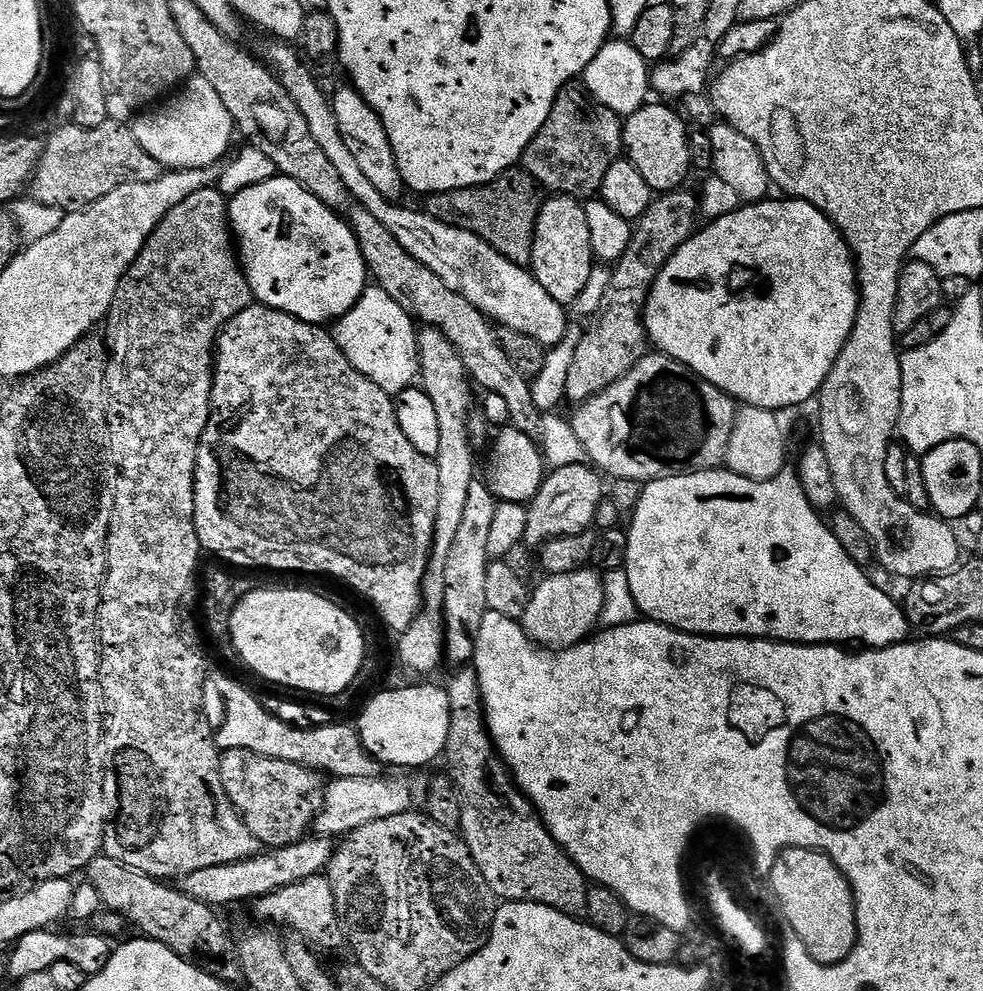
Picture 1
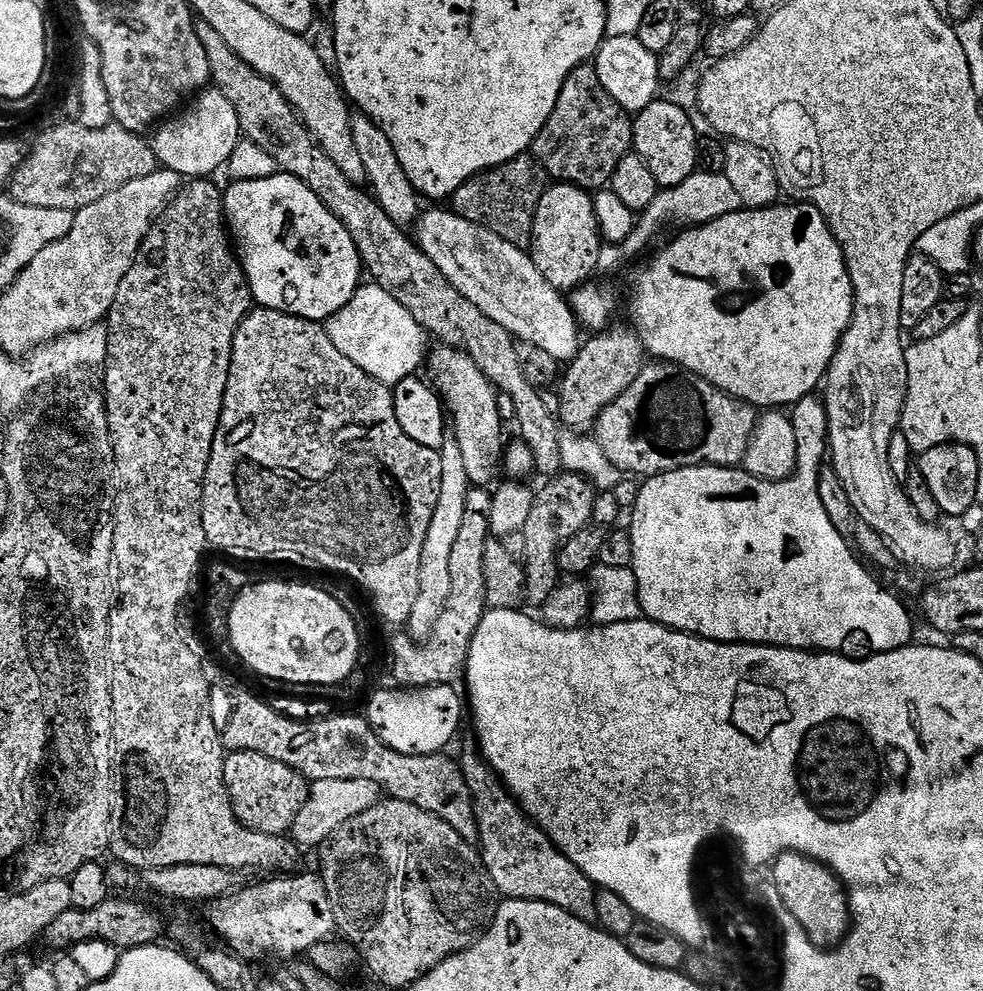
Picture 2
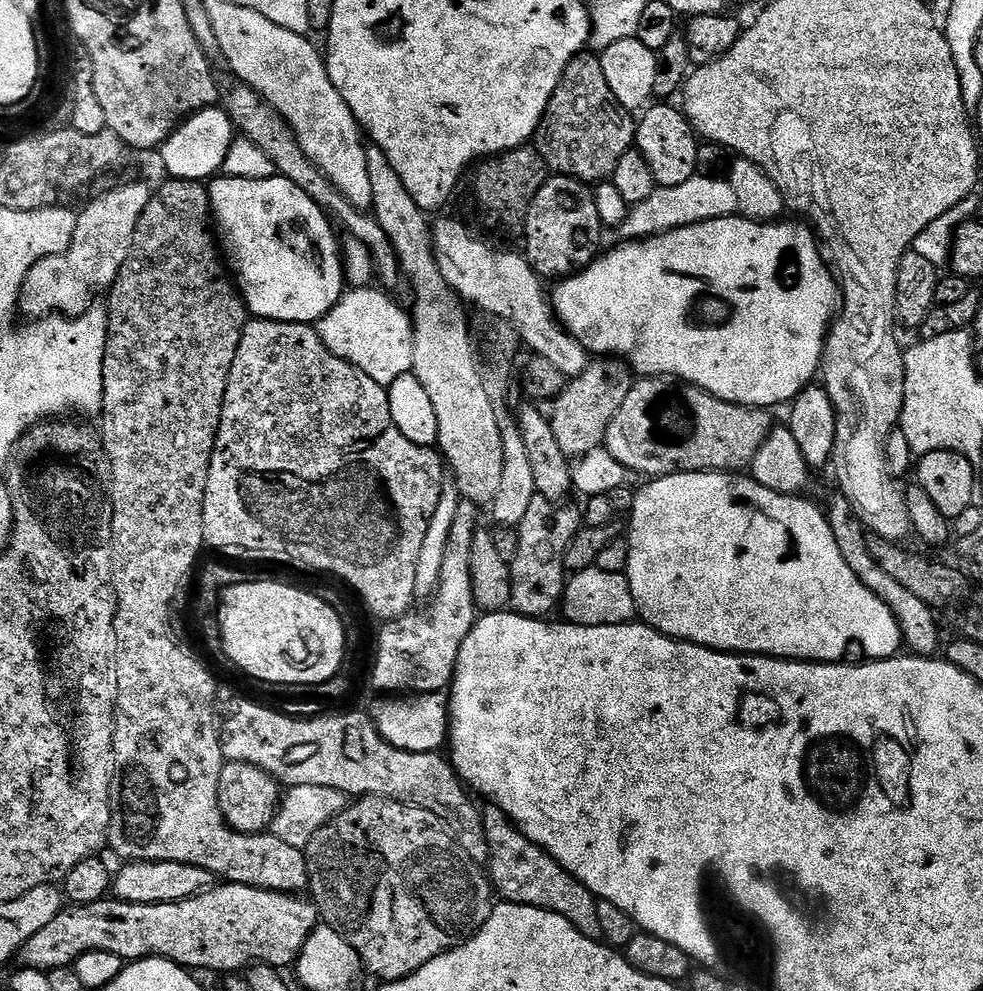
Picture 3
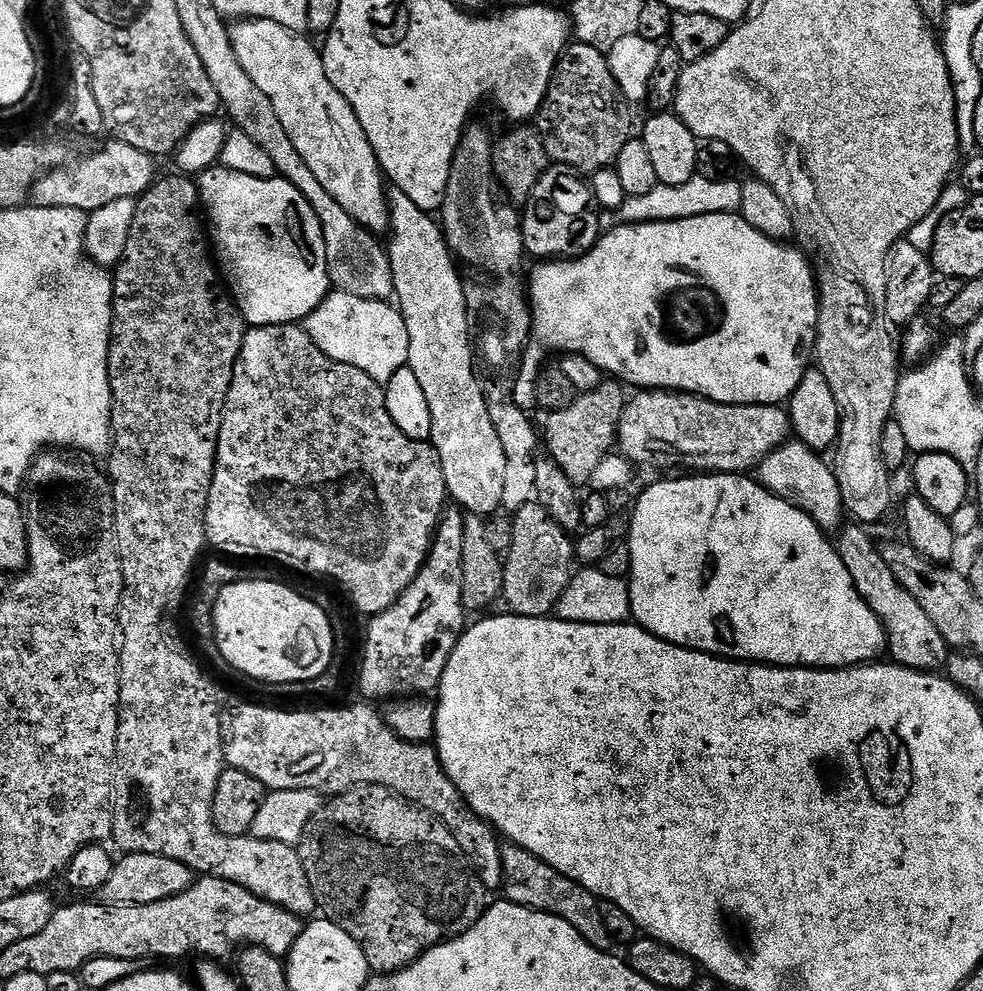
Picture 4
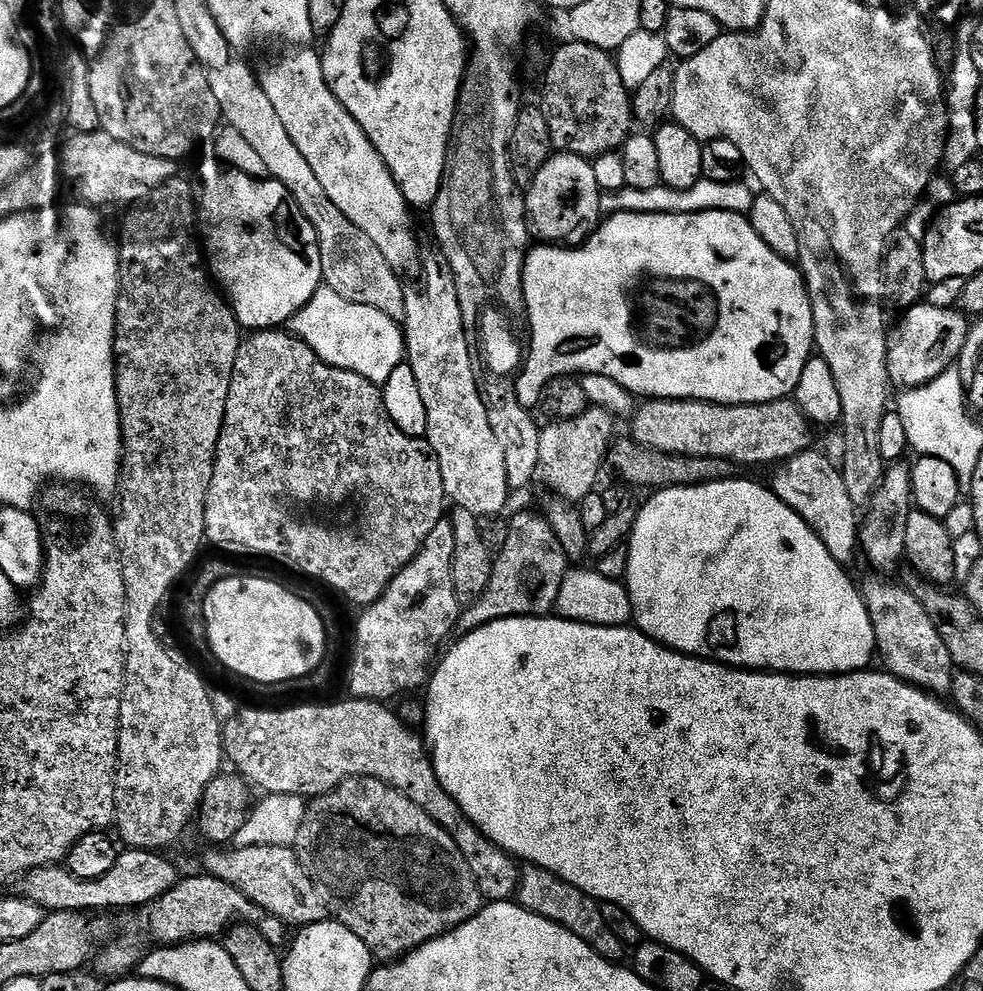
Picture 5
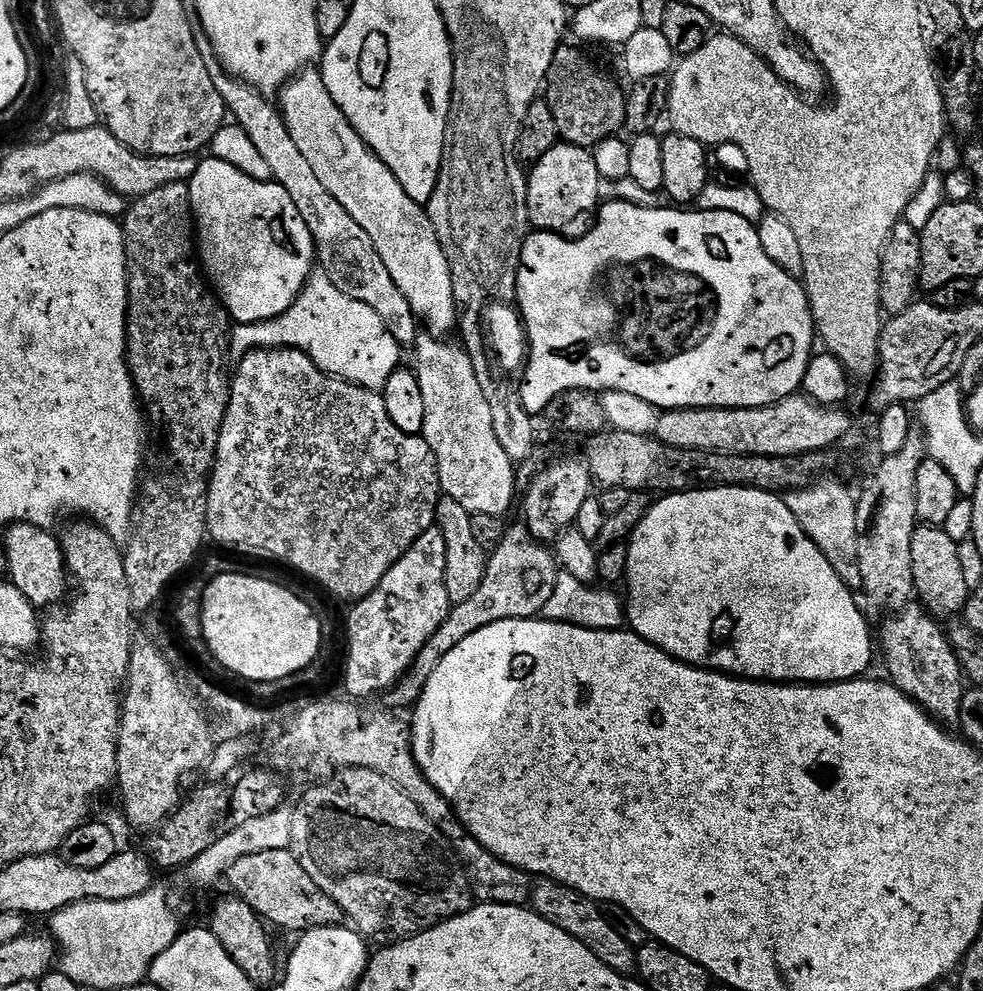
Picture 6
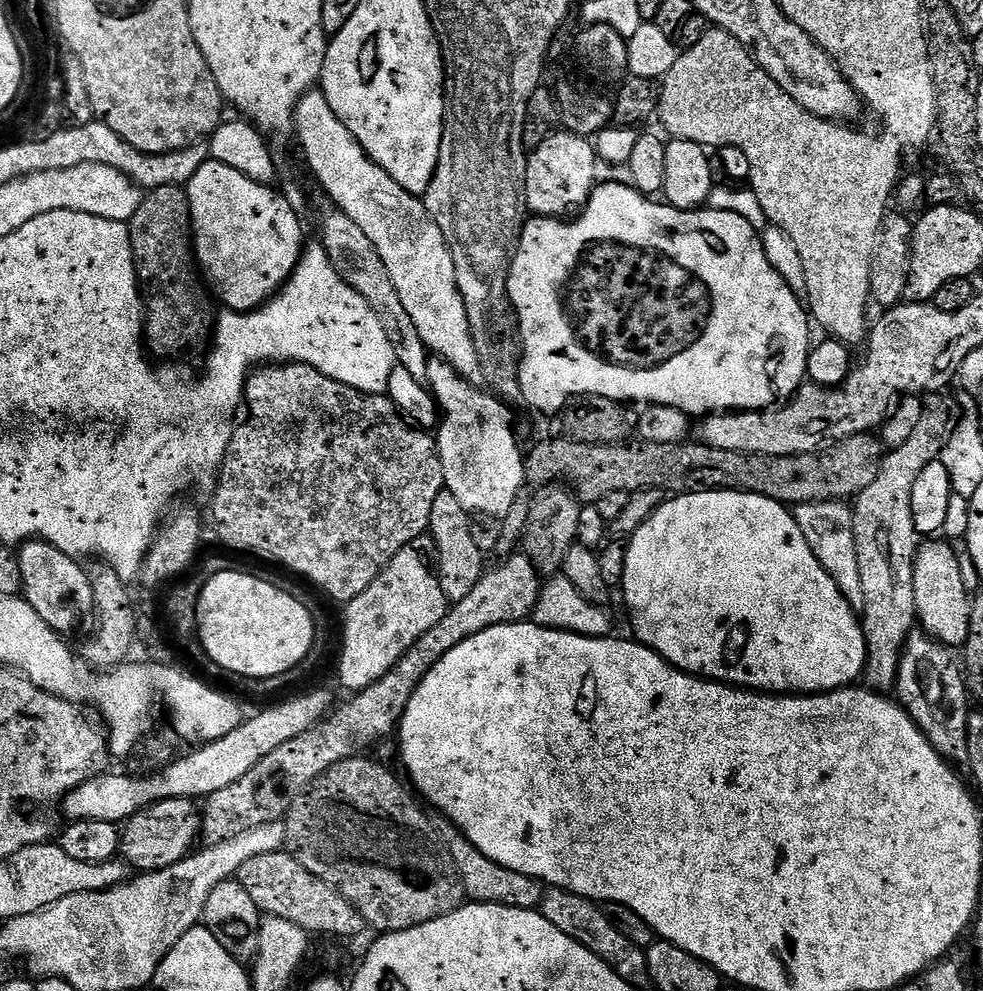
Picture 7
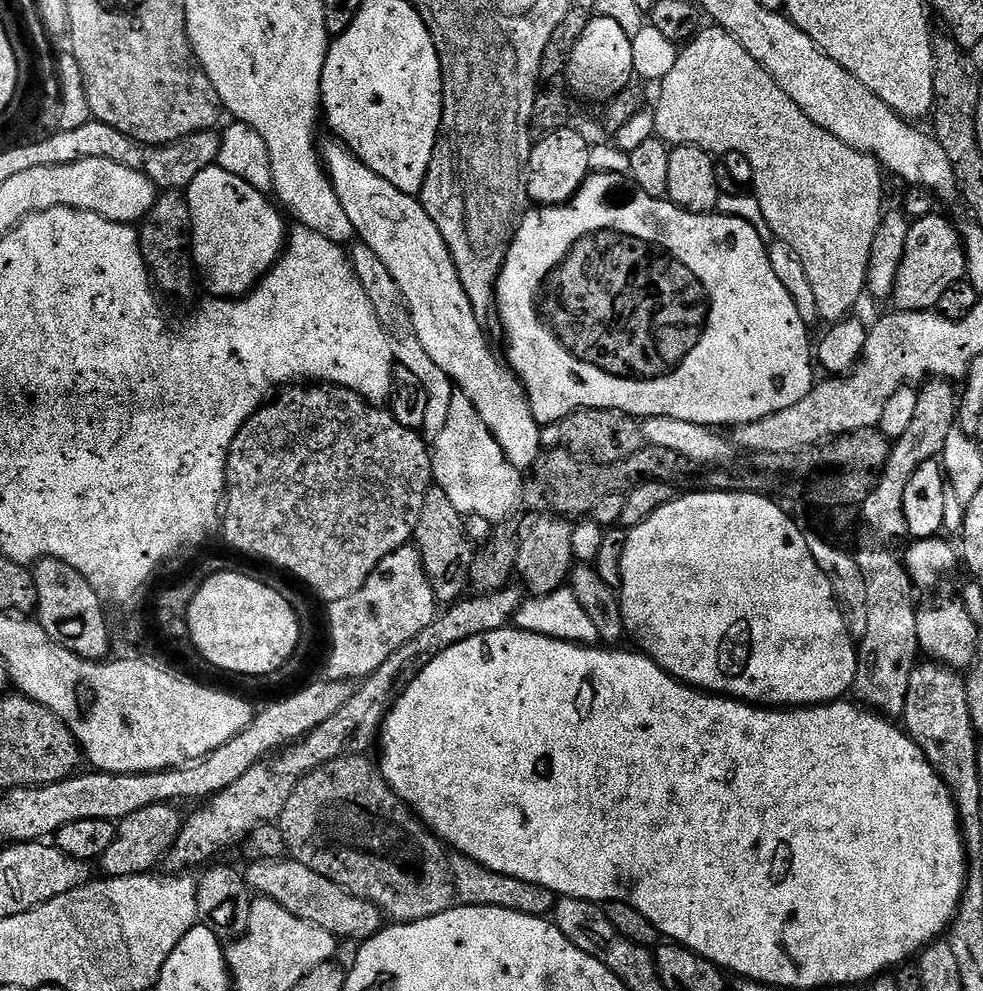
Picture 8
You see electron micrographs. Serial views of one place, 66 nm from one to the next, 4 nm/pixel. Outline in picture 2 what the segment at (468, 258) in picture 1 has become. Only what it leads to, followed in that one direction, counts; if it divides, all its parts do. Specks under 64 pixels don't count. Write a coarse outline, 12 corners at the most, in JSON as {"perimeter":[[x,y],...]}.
{"perimeter":[[456,212],[417,248],[513,341],[580,353],[569,301],[523,247]]}

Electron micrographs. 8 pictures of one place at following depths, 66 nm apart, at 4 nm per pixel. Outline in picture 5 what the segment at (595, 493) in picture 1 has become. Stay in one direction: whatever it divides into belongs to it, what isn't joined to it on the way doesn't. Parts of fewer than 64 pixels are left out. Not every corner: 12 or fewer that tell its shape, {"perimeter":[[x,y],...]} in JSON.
{"perimeter":[[539,511],[508,520],[461,633],[553,611],[570,561]]}

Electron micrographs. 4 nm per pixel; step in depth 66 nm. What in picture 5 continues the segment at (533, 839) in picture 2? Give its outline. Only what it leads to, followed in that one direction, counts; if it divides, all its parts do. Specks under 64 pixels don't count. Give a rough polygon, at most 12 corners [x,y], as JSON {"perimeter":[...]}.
{"perimeter":[[528,866],[518,903],[616,962],[624,943],[601,901]]}

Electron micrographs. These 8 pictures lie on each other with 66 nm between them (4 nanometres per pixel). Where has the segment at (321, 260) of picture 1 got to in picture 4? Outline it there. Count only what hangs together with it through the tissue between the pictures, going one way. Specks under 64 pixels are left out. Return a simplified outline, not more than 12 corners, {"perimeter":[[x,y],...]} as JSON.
{"perimeter":[[199,173],[245,325],[300,324],[332,288],[293,184]]}

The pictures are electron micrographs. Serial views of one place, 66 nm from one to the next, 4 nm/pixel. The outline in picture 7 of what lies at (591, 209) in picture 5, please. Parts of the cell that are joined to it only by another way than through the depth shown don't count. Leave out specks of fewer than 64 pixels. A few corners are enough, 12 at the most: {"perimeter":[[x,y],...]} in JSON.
{"perimeter":[[557,130],[528,152],[536,218],[579,213],[596,187],[589,137]]}

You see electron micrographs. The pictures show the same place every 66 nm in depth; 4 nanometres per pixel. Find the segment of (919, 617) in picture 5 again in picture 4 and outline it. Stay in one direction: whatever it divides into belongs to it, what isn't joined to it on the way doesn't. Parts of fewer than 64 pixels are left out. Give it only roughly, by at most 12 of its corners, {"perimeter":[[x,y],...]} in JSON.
{"perimeter":[[848,522],[838,551],[903,668],[936,672],[950,647],[883,561]]}

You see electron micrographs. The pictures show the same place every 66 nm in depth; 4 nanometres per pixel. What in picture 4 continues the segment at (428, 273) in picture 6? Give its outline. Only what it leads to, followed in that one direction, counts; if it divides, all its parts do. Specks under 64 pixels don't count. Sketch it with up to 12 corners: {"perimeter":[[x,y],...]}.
{"perimeter":[[231,25],[322,190],[387,233],[386,177],[307,35]]}

